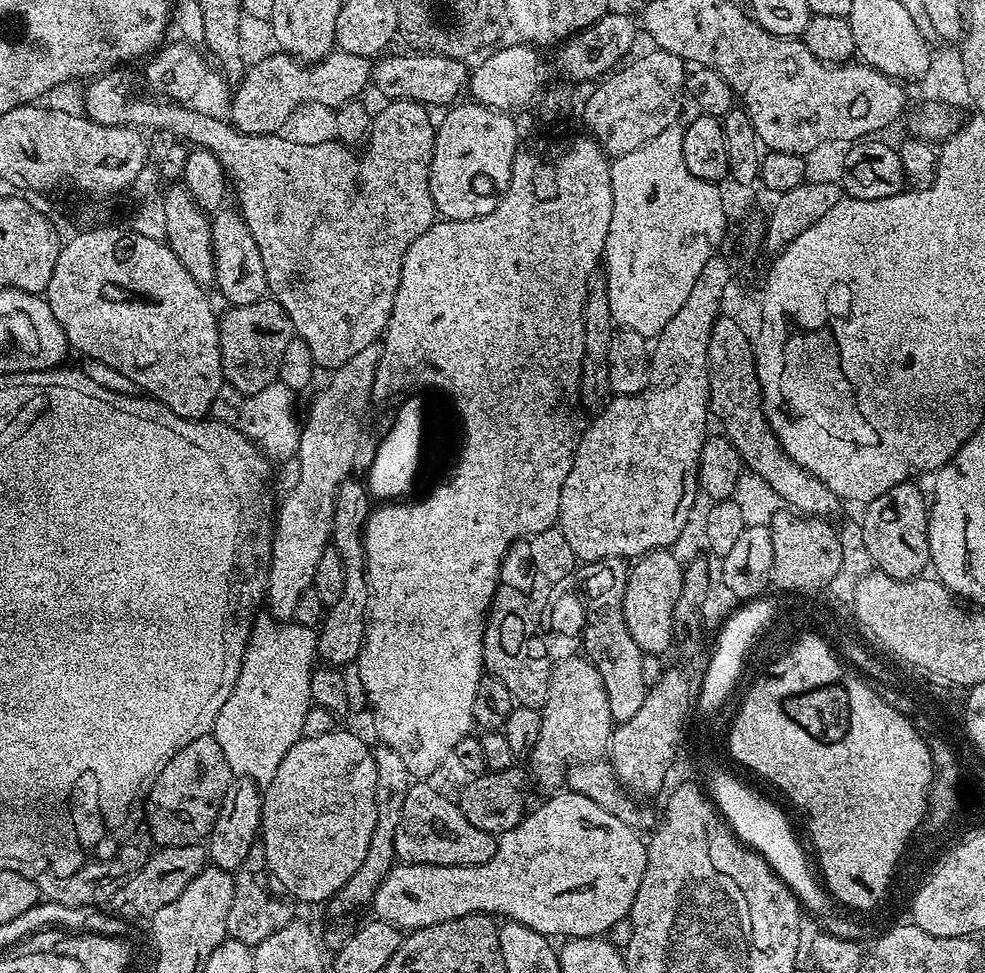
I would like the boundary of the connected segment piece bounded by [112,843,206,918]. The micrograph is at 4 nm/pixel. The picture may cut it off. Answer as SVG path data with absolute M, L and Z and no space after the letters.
M203 843L198 844L174 844L160 846L145 859L145 864L137 872L129 875L126 883L119 885L112 896L112 908L116 912L133 912L136 916L150 918L162 910L162 906L170 906L174 898L198 878L200 871L206 867L206 848Z

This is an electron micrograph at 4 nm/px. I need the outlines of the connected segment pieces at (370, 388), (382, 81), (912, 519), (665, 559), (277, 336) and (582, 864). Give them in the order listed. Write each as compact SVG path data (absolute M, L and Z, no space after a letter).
M383 343L366 346L359 354L354 354L350 362L331 373L332 381L321 390L308 417L303 418L300 431L298 459L301 462L301 482L294 490L283 497L284 505L279 505L275 517L275 536L272 538L272 557L269 560L266 605L270 615L281 622L293 619L295 607L304 592L312 587L314 570L318 570L318 558L322 558L324 549L329 547L332 534L332 522L338 511L340 486L353 475L352 463L356 460L356 451L360 448L360 427L364 424L364 415L368 412L368 403L374 400L374 382L380 369L380 359L384 353Z
M385 55L375 61L371 83L378 86L381 97L389 101L413 100L425 106L433 106L432 104L448 106L461 99L460 91L463 88L465 91L470 84L470 68L465 61L455 60L449 56L411 55Z
M907 480L899 483L898 486L888 488L886 494L879 495L869 503L863 512L864 516L860 518L863 540L866 545L866 551L870 554L874 562L874 568L888 577L895 580L910 580L921 577L926 568L931 563L929 554L928 540L928 513L930 506L923 492L914 484L913 481Z
M668 550L650 552L646 556L639 557L633 563L636 565L633 566L632 572L627 573L628 585L624 595L626 626L634 642L638 642L640 651L649 657L662 655L672 644L675 604L683 588L684 574L681 561L676 561L672 554Z
M263 298L250 305L238 305L228 308L225 316L221 315L218 320L220 329L220 365L224 371L224 379L227 387L241 392L241 397L247 398L265 390L278 380L280 367L282 366L282 354L286 354L286 346L294 338L294 329L290 322L290 314L274 298Z
M564 790L549 796L552 797L541 808L533 807L518 827L499 837L496 857L489 864L443 868L433 864L401 863L393 867L378 886L371 911L402 930L425 928L459 916L495 914L508 916L504 918L530 926L549 938L596 938L607 933L604 932L607 928L614 927L632 911L648 865L645 841L640 841L641 833L637 829L626 826L626 822L582 794Z

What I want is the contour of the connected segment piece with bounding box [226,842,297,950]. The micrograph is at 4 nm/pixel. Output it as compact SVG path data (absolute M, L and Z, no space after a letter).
M258 842L250 846L246 862L242 862L242 866L238 866L234 873L234 898L230 902L230 914L226 918L228 936L231 939L254 950L259 944L266 942L270 934L278 934L278 930L282 930L282 926L289 924L297 915L297 905L283 895L275 896L271 887L273 888L273 885L270 883L266 850L263 843Z

